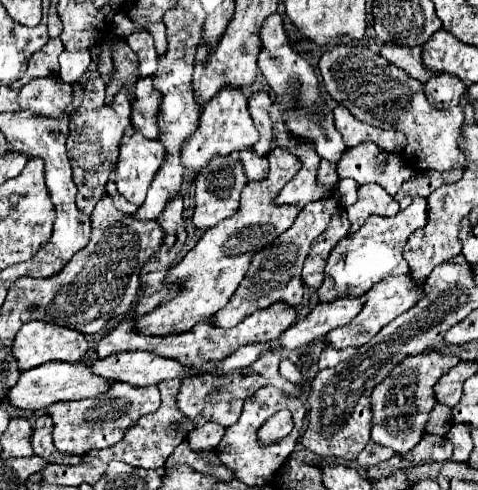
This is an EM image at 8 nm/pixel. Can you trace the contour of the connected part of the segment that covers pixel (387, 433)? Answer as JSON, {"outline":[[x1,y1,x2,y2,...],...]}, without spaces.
{"outline":[[425,349,419,355,407,355,375,389,371,395,373,429,371,439,379,445,393,449,393,437,399,437,399,453,411,451,423,437,423,427,435,405,433,387,443,373,455,367,461,359,453,355,441,355,439,351]]}

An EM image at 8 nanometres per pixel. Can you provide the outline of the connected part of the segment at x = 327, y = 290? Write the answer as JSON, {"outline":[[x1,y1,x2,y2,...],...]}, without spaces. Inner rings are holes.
{"outline":[[415,197,413,203,407,209,399,211,395,217,371,215,359,231,343,237,329,255,329,261,325,267,325,281,317,289,319,301,327,303,327,301,339,299,343,295,361,297,363,293,367,293,367,289,371,289,375,283,379,283,387,277,407,275,409,265,403,259,403,247,405,247,407,239,411,237,411,233,415,233,417,229,423,229,425,221,427,221,425,209,427,209,427,201,423,197],[347,261,355,261,355,265,339,267,339,263,347,263]]}

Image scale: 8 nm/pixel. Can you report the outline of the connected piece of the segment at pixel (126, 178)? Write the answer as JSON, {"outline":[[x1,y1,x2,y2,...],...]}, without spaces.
{"outline":[[125,133,121,139,121,155,115,167,113,181,117,191,131,203,141,205,147,189,165,161,165,149,155,139,147,139,141,133]]}

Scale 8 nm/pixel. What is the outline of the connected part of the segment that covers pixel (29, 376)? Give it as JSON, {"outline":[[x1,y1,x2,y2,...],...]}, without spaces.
{"outline":[[51,361,47,365,39,365,31,371,21,373,15,387,11,387,7,401,15,409,21,409,21,411,25,411,25,409,37,411,37,409,45,409,45,407,59,403,59,401,79,401,79,399,99,397,107,389,109,389,109,383,103,377,93,375,89,365,83,365,83,363,71,365,71,363,63,363,63,361]]}

